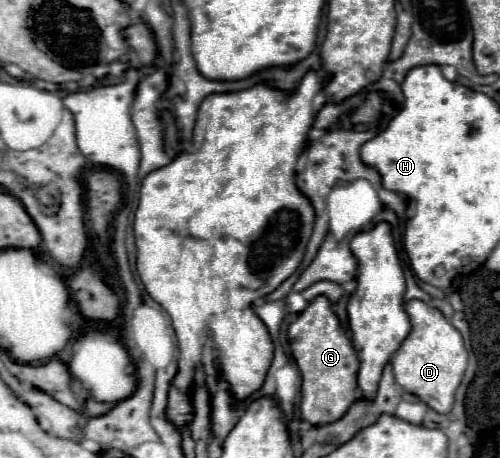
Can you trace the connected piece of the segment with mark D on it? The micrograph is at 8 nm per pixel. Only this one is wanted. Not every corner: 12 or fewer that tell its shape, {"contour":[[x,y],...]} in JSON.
{"contour":[[419,299],[390,359],[401,389],[449,413],[467,367],[463,337]]}

